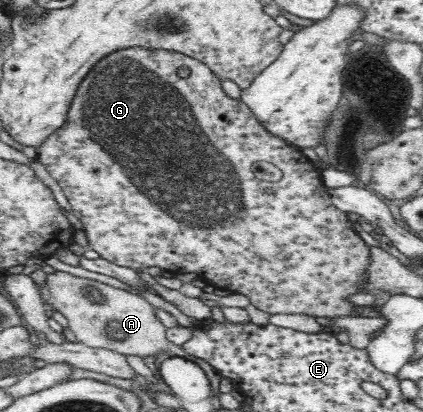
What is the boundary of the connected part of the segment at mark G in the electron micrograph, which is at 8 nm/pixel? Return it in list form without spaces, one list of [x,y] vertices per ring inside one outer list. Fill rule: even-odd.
[[[143,47],[119,49],[104,56],[76,88],[75,96],[67,109],[66,123],[37,148],[37,159],[61,186],[71,210],[81,222],[82,230],[86,232],[89,248],[113,264],[136,270],[159,266],[173,274],[195,272],[212,287],[244,294],[259,310],[270,314],[306,314],[335,318],[352,316],[357,307],[348,300],[348,296],[362,292],[362,284],[366,281],[364,272],[370,263],[369,246],[355,233],[352,223],[347,219],[347,213],[332,203],[331,195],[322,182],[323,170],[315,166],[303,154],[302,149],[267,132],[242,99],[227,96],[222,80],[203,61],[177,51]],[[183,66],[189,68],[189,76],[186,78],[177,75],[177,70]],[[259,160],[277,166],[283,173],[283,178],[279,182],[266,182],[256,178],[251,165]]]

